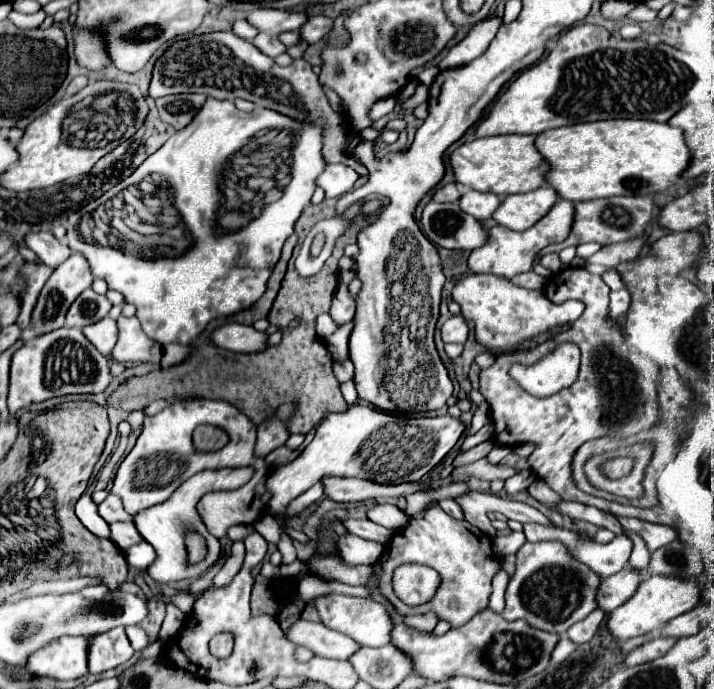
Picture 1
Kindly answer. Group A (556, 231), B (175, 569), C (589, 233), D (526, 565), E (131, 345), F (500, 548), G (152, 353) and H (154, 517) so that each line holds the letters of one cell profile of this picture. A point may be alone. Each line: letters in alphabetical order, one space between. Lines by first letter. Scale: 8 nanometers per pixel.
A
B H
C
D
E G
F

